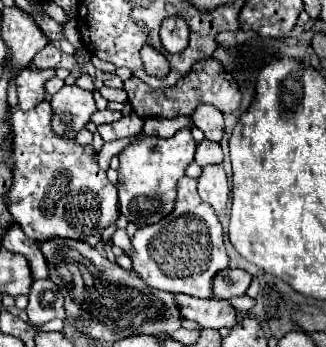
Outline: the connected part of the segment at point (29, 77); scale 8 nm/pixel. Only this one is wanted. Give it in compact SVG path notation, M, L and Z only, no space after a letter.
M22 70L16 76L18 84L18 110L28 112L36 104L44 100L44 82L54 78L54 70L42 70L42 72L32 72L32 70Z

